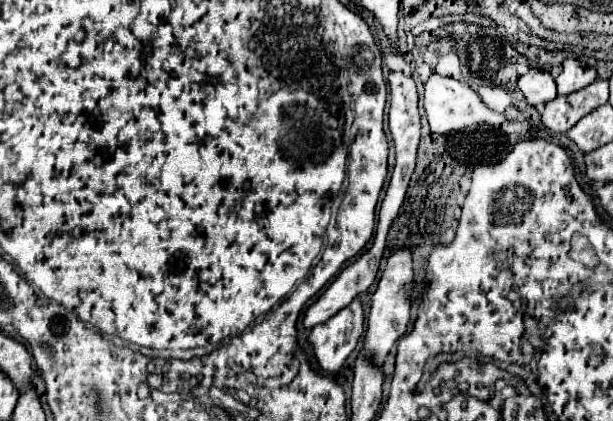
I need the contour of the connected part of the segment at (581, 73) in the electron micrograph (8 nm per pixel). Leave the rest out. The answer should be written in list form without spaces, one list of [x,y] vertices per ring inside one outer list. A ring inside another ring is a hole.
[[[564,60],[562,64],[562,72],[556,78],[556,86],[558,86],[558,96],[568,96],[576,90],[586,88],[588,84],[592,84],[596,80],[596,70],[588,68],[584,64],[580,64],[578,60]]]

